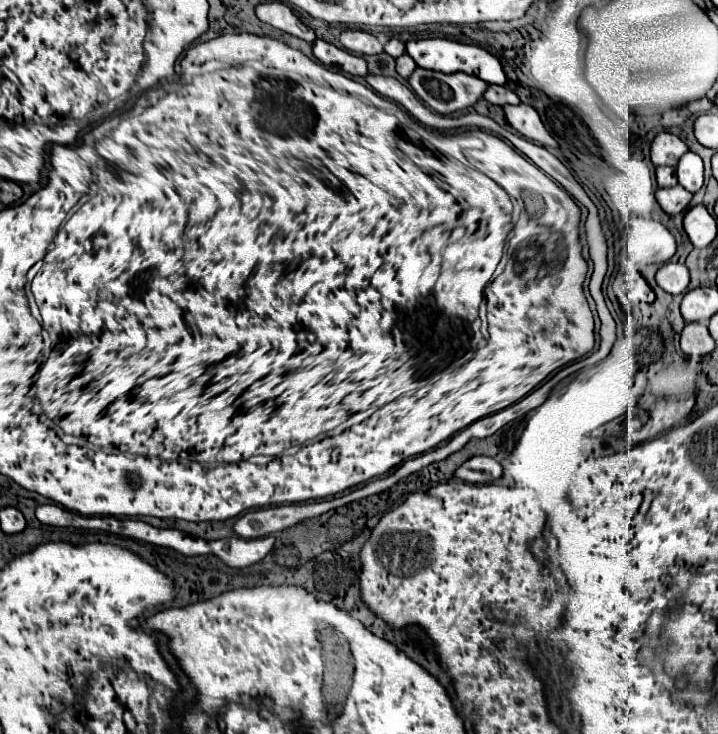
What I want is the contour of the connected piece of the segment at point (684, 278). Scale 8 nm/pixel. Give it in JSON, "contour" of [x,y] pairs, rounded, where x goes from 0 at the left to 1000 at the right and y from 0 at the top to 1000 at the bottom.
{"contour":[[[925,358],[914,369],[914,386],[933,402],[947,402],[958,394],[958,366],[947,358]]]}

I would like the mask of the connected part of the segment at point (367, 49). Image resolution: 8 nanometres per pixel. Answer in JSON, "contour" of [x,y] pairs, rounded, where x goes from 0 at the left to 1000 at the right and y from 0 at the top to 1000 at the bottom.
{"contour":[[[479,42],[474,48],[474,59],[479,61],[479,67],[490,69],[490,72],[501,72],[501,75],[521,75],[521,72],[532,72],[535,61],[513,42]]]}

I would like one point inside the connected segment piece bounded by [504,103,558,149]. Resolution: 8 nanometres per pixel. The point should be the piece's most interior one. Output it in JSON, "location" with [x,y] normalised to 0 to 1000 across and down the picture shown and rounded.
{"location":[728,161]}

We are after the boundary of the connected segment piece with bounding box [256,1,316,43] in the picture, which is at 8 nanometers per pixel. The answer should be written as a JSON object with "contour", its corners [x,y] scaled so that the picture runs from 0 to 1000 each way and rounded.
{"contour":[[[390,1],[365,4],[357,10],[357,20],[362,29],[368,29],[368,31],[373,31],[401,48],[409,48],[409,50],[423,53],[429,59],[440,56],[437,42],[429,34],[423,34],[398,4],[390,4]]]}

